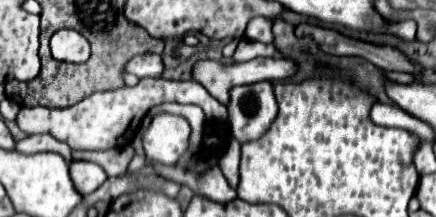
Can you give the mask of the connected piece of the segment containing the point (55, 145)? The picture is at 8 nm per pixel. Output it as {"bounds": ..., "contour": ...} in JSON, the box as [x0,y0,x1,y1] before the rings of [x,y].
{"bounds":[16,134,72,164],"contour":[[[32,134],[24,140],[20,140],[16,144],[16,150],[22,154],[34,154],[34,152],[58,152],[60,156],[64,156],[64,160],[68,160],[68,164],[72,162],[72,150],[68,148],[68,144],[64,144],[62,140],[56,140],[54,136],[48,134]]]}

